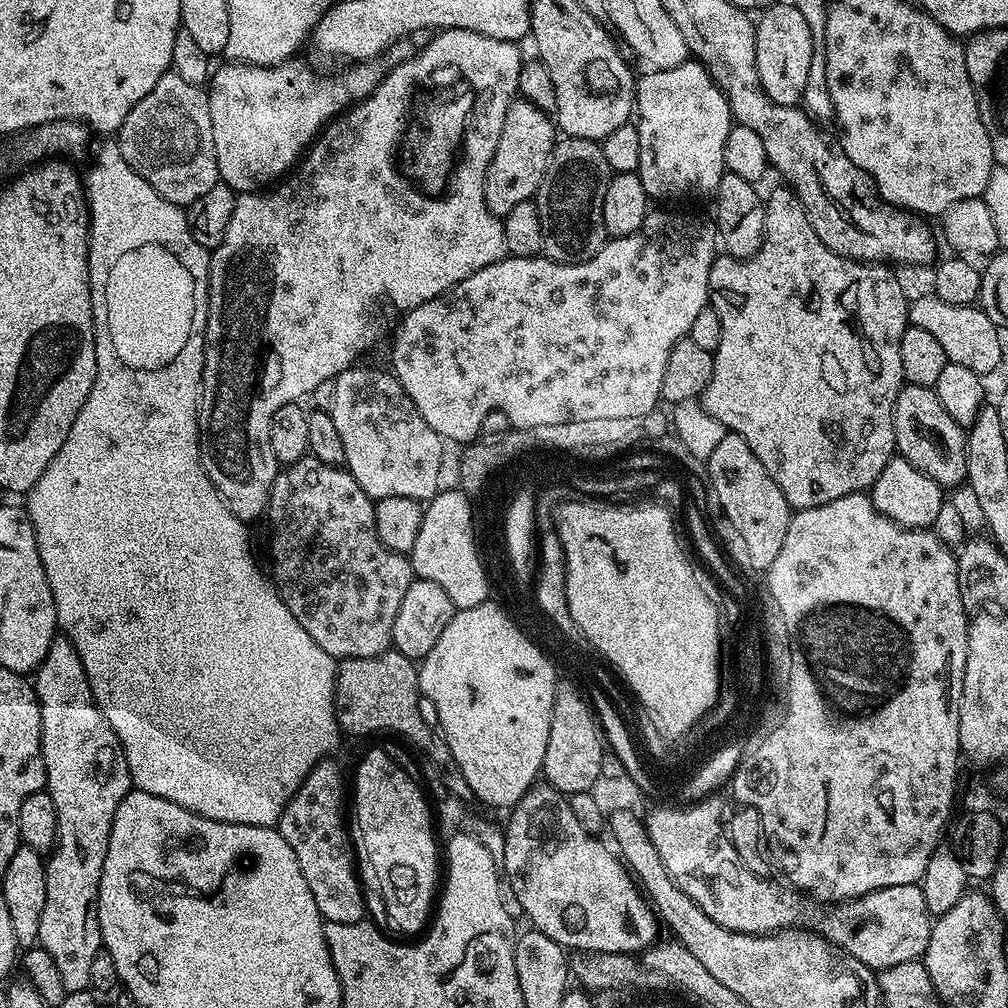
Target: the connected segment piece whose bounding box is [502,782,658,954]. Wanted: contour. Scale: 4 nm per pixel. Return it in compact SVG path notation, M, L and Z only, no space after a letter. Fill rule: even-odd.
M547 782L537 783L528 789L528 793L517 804L512 805L510 815L512 817L509 818L508 825L503 825L502 828L504 839L502 872L507 883L508 880L512 883L511 891L521 903L523 915L527 919L532 919L531 927L535 931L546 934L546 938L554 938L554 942L558 942L565 950L572 949L575 944L580 954L597 952L640 954L656 943L658 917L655 911L648 916L634 916L628 914L628 910L624 910L624 906L638 906L638 899L589 900L588 902L588 898L594 898L590 896L594 894L594 887L580 886L580 872L592 872L592 870L580 870L580 848L600 848L605 841L599 835L588 832L586 826L578 822L565 793L553 788Z

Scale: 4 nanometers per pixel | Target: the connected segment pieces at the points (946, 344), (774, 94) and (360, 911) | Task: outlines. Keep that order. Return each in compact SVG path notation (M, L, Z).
M934 294L927 295L911 301L908 307L909 325L927 330L941 344L942 350L946 350L950 364L966 366L966 370L981 374L994 371L1004 356L1004 348L1000 345L1001 329L990 322L988 315L979 306L954 306L950 302L942 302L942 298Z
M772 3L769 8L763 9L755 21L756 26L756 69L764 93L776 104L799 105L804 99L804 88L808 85L810 62L812 61L812 35L810 26L806 26L806 18L802 18L802 10L798 10L795 3Z
M332 758L320 760L310 770L300 789L293 794L290 802L280 816L278 830L290 842L298 866L302 866L302 878L314 894L314 902L321 916L327 922L358 922L365 919L364 892L361 877L358 875L358 861L354 855L354 841L350 835L349 825L344 825L344 776Z

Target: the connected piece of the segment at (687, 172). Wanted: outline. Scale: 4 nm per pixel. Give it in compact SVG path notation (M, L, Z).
M689 58L684 61L683 64L677 66L677 68L666 68L663 70L649 71L649 76L639 77L636 80L636 98L634 101L634 123L638 130L639 139L639 157L638 166L636 172L640 177L642 186L646 190L646 194L653 201L656 200L680 200L683 196L708 196L711 197L715 193L716 188L720 184L720 179L724 177L724 151L726 150L726 142L728 141L728 135L730 130L734 127L734 121L732 118L732 111L730 106L726 102L724 93L712 80L712 75L708 73L707 68L700 63L699 59Z

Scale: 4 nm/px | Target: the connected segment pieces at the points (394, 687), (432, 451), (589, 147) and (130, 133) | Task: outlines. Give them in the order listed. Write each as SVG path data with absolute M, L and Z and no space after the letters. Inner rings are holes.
M389 650L370 658L339 661L336 669L336 718L347 735L349 732L352 736L368 736L371 732L384 731L399 734L409 745L417 744L424 751L423 755L432 759L441 770L455 769L450 746L431 723L428 725L424 721L420 704L420 673L413 660L401 652Z
M355 364L333 377L334 394L328 411L341 435L345 467L373 500L382 497L410 497L421 502L432 499L440 490L440 472L445 443L417 412L413 400L393 373Z
M560 138L548 159L548 169L538 186L534 203L542 222L543 255L559 264L581 264L594 254L606 241L602 202L610 173L606 158L602 158L599 143L582 138Z
M169 71L158 78L158 86L126 114L118 133L122 158L162 198L181 206L193 204L220 180L214 154L214 126L210 126L210 102L201 85L186 82Z

